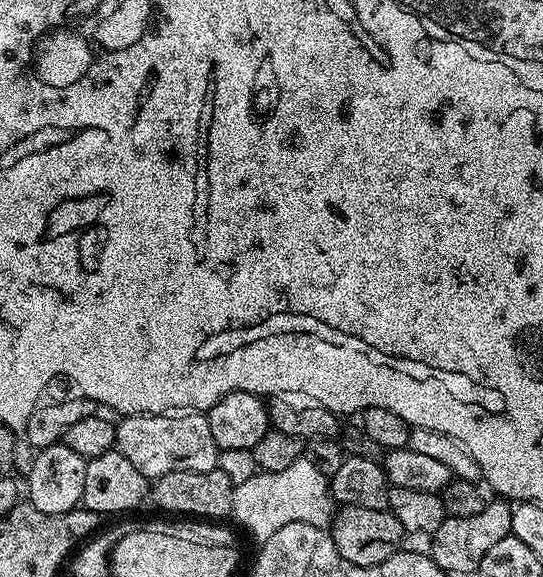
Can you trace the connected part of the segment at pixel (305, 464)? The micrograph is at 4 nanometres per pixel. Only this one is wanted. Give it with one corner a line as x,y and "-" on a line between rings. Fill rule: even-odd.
308,458
297,460
287,470
278,472
258,471
255,478
236,485
233,490
234,521
238,520
257,542
263,542
275,534
287,522
307,522
316,528
328,529
333,523
335,501
329,491
329,480

